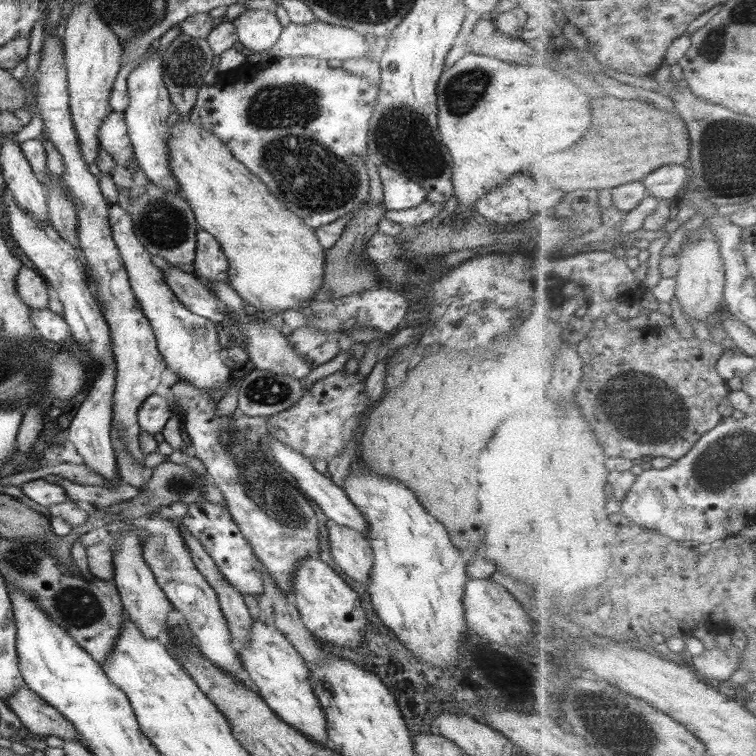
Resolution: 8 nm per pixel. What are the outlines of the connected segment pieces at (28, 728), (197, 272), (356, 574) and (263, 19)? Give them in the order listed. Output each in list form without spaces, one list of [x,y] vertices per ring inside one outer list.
[[[27,686],[8,695],[8,706],[21,720],[23,728],[31,736],[57,736],[82,742],[76,728],[51,704],[40,698]]]
[[[196,231],[194,276],[206,281],[228,281],[228,259],[222,252],[220,243],[208,231]]]
[[[332,519],[327,521],[328,542],[332,558],[350,578],[368,585],[374,565],[374,554],[362,533],[342,526]]]
[[[266,9],[245,11],[232,21],[238,40],[247,53],[267,51],[276,44],[283,27],[274,12]]]

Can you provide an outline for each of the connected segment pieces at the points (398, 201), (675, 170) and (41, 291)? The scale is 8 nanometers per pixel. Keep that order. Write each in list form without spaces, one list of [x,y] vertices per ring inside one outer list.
[[[386,164],[377,166],[383,184],[386,210],[408,210],[426,201],[426,189]]]
[[[668,164],[653,172],[644,181],[650,195],[668,201],[676,198],[692,178],[693,174],[685,164]]]
[[[22,265],[20,271],[16,273],[16,292],[30,309],[48,307],[48,288],[49,284],[44,277],[26,265]]]

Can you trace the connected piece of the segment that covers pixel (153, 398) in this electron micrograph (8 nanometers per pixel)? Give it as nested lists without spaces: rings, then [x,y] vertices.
[[[152,393],[138,409],[137,419],[142,430],[154,435],[164,430],[170,415],[172,415],[170,399]]]

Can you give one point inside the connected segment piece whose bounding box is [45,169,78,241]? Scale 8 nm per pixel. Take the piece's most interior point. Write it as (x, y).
(63, 219)

